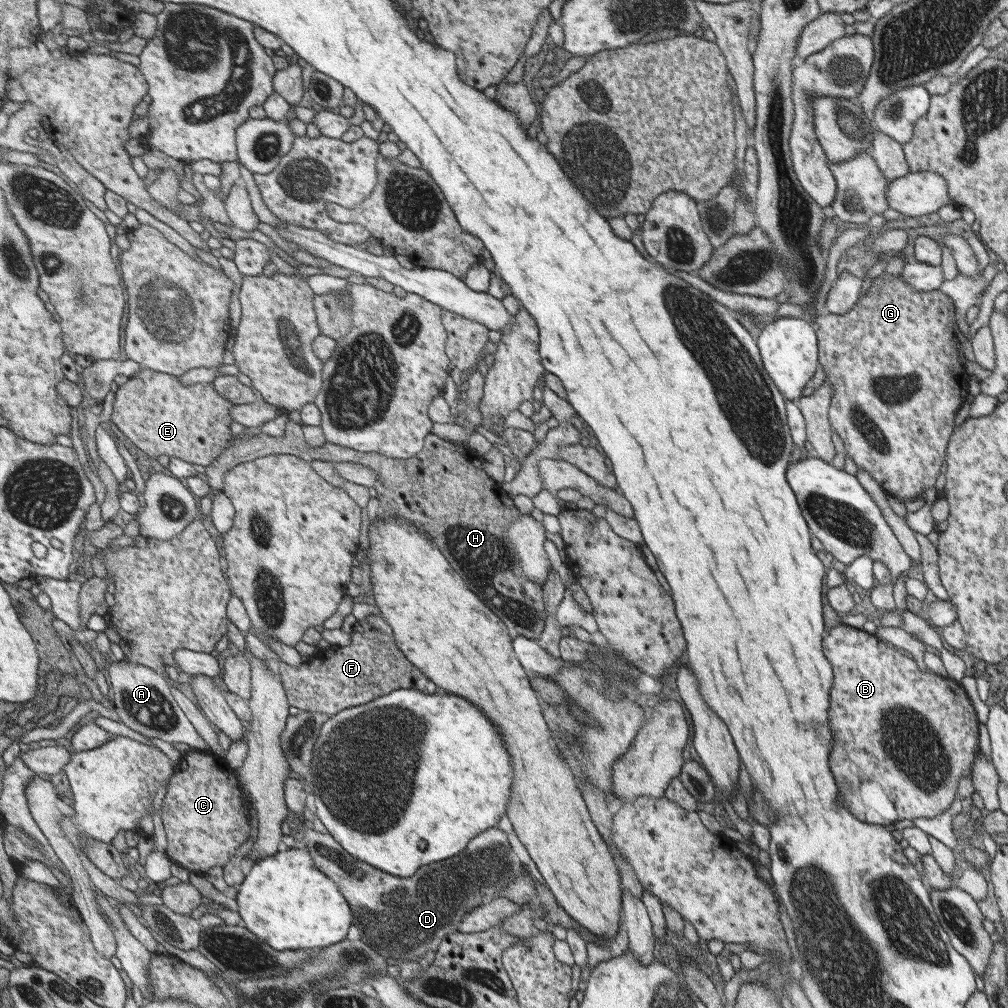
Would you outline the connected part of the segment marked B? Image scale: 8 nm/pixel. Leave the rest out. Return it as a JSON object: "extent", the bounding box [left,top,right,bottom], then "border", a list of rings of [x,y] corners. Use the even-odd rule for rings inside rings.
{"extent":[825,624,979,826],"border":[[[844,624],[825,636],[825,654],[833,662],[833,746],[828,764],[841,786],[841,803],[849,802],[849,813],[876,826],[904,818],[933,818],[947,810],[959,778],[971,773],[979,752],[977,720],[963,688],[949,676],[919,670],[903,652],[883,648],[875,635]]]}

